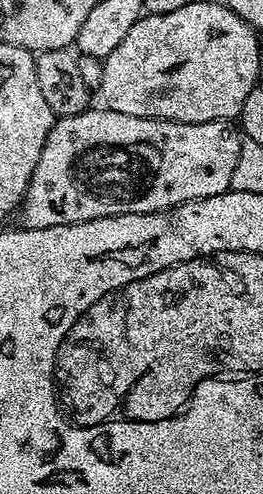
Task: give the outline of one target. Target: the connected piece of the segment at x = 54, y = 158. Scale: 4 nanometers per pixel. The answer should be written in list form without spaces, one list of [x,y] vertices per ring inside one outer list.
[[[88,108],[79,114],[61,116],[55,121],[54,127],[48,132],[46,143],[42,149],[36,168],[30,177],[26,195],[17,211],[21,229],[35,230],[36,228],[52,228],[53,226],[71,226],[77,222],[87,222],[97,218],[111,218],[121,214],[155,214],[158,210],[171,210],[174,206],[182,206],[186,202],[195,202],[208,196],[225,194],[232,184],[232,172],[236,169],[236,160],[240,160],[240,148],[244,138],[237,129],[234,130],[229,121],[221,122],[172,122],[168,118],[141,118],[128,116],[124,112],[116,112],[105,108]]]

